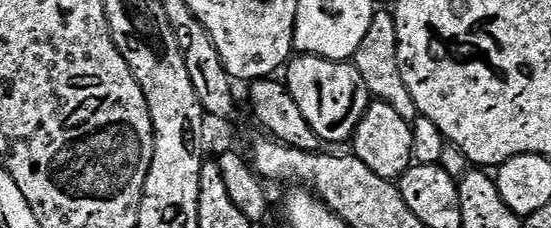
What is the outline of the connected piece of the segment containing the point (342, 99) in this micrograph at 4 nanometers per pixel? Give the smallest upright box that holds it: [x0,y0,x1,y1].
[285,54,371,143]

